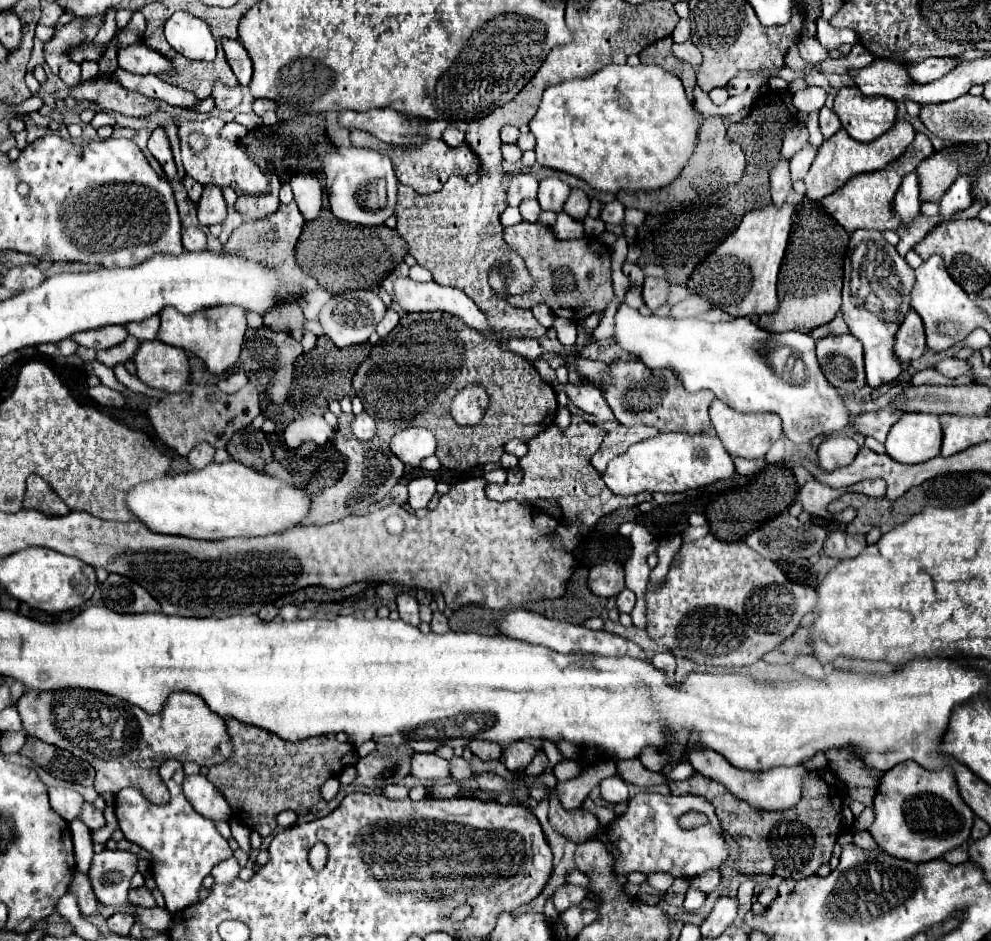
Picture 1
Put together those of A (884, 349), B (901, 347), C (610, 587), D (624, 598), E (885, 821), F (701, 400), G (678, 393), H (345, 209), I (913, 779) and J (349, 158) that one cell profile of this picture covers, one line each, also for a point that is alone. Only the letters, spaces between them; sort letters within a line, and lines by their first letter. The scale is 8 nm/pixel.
A
B
C
D
E I
F G
H J

